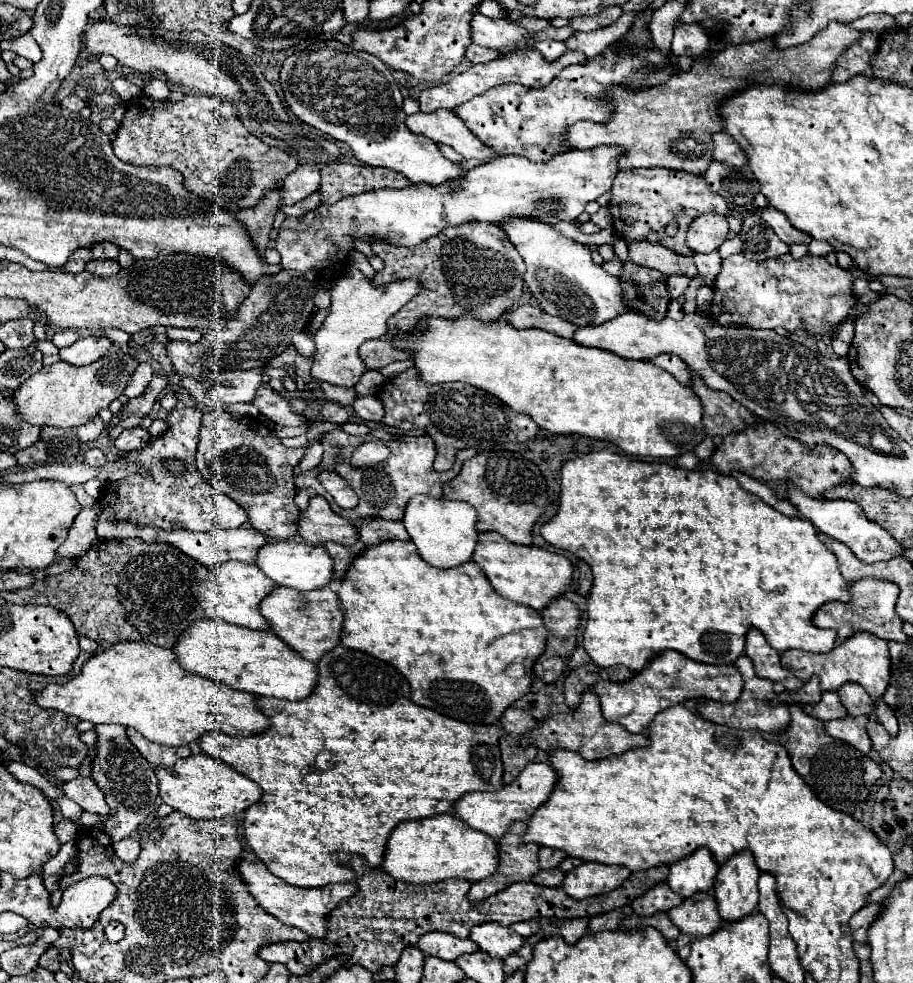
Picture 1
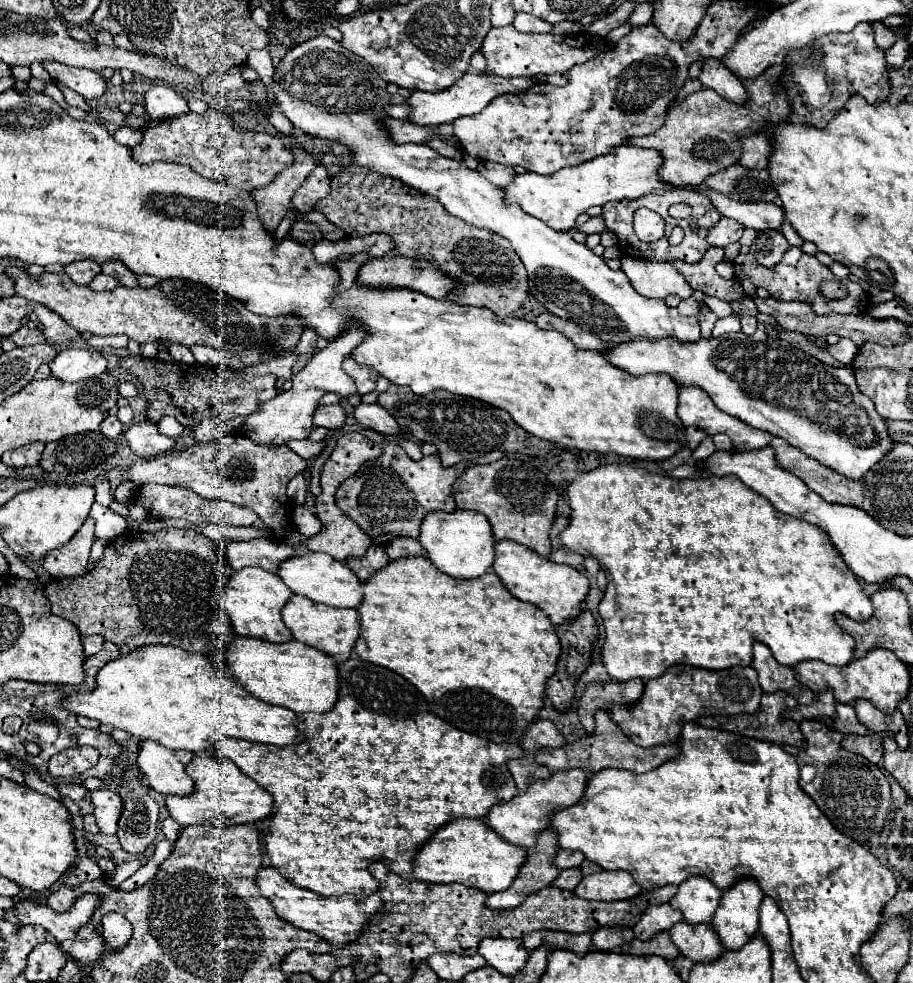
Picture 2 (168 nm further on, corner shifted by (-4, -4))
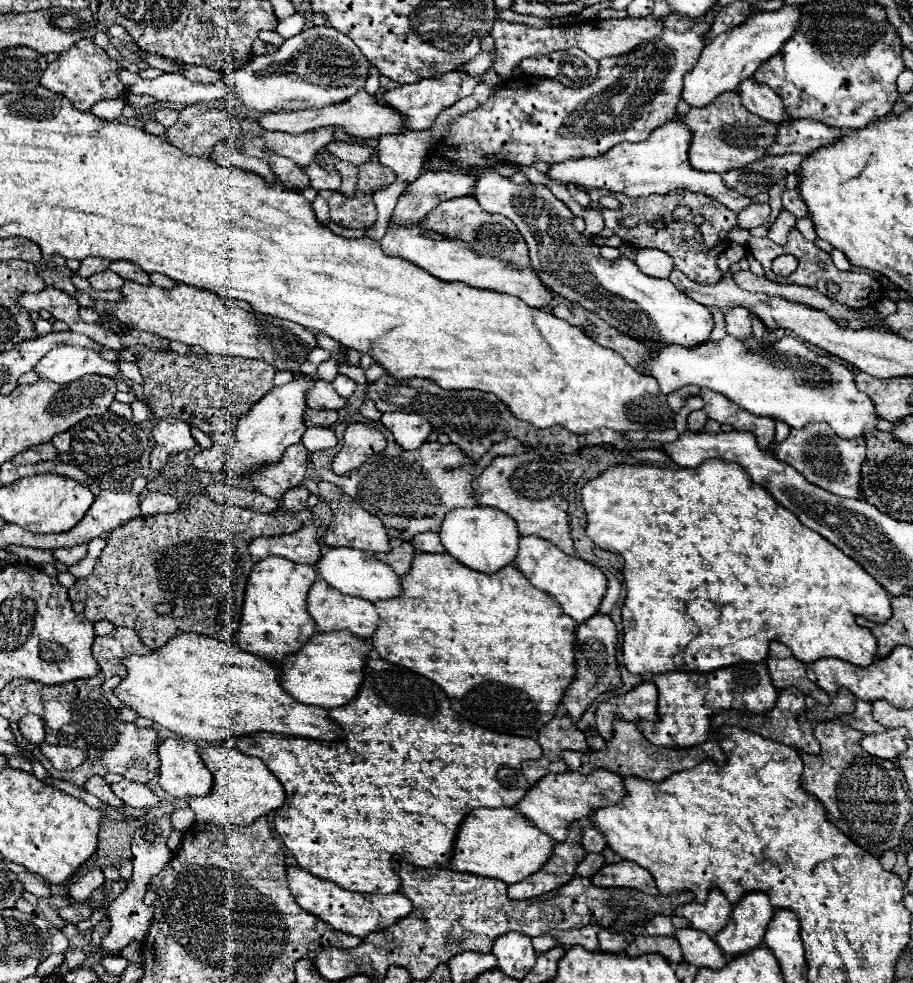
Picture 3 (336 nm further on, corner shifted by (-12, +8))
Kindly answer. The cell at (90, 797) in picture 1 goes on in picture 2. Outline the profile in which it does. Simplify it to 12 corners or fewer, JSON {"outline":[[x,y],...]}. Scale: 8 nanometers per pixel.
{"outline":[[110,789],[90,793],[102,833],[114,835],[122,799]]}

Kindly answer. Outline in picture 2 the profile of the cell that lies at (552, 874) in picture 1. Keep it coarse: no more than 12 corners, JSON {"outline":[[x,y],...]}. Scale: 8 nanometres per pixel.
{"outline":[[566,869],[554,881],[560,889],[574,891],[582,881],[580,869]]}

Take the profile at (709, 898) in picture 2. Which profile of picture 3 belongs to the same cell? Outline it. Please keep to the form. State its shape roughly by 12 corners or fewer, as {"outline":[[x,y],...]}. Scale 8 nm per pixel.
{"outline":[[714,887],[704,903],[674,913],[714,937],[730,917],[730,901]]}

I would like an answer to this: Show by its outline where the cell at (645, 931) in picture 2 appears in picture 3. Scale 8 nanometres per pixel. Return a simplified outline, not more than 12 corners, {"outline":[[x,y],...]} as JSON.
{"outline":[[654,915],[646,925],[646,935],[674,935],[688,927],[684,917]]}

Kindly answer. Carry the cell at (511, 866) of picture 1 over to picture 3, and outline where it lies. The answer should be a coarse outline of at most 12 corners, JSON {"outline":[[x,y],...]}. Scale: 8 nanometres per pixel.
{"outline":[[582,827],[554,845],[538,873],[508,887],[512,899],[548,893],[576,875],[584,859]]}

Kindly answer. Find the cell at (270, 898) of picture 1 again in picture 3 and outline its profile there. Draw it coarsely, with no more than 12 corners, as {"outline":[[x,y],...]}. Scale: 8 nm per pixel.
{"outline":[[286,867],[300,907],[366,937],[412,911],[402,893],[346,891]]}

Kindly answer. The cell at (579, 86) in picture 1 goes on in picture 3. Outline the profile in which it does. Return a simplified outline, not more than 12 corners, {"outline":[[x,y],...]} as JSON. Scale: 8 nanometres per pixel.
{"outline":[[724,5],[600,61],[588,87],[502,81],[432,171],[552,165],[644,141]]}

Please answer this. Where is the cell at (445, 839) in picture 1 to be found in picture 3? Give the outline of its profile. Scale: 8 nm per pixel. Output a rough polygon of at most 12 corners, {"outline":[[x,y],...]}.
{"outline":[[474,809],[450,869],[518,883],[554,839],[516,809]]}

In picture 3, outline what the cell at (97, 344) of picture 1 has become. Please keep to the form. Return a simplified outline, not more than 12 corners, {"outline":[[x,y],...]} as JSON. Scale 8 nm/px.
{"outline":[[58,345],[34,367],[42,379],[70,383],[86,373],[114,377],[98,351]]}

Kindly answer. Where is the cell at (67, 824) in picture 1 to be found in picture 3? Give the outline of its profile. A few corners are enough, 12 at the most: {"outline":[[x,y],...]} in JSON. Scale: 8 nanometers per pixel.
{"outline":[[96,775],[84,783],[84,789],[100,801],[122,807],[104,777]]}

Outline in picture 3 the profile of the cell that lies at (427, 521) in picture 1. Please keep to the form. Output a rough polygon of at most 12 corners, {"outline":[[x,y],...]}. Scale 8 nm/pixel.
{"outline":[[480,505],[452,509],[438,535],[462,565],[510,565],[512,517]]}

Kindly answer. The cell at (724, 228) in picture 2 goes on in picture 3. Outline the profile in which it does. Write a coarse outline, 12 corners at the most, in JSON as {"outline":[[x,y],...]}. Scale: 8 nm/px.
{"outline":[[752,203],[736,217],[738,227],[752,229],[764,225],[770,205]]}

